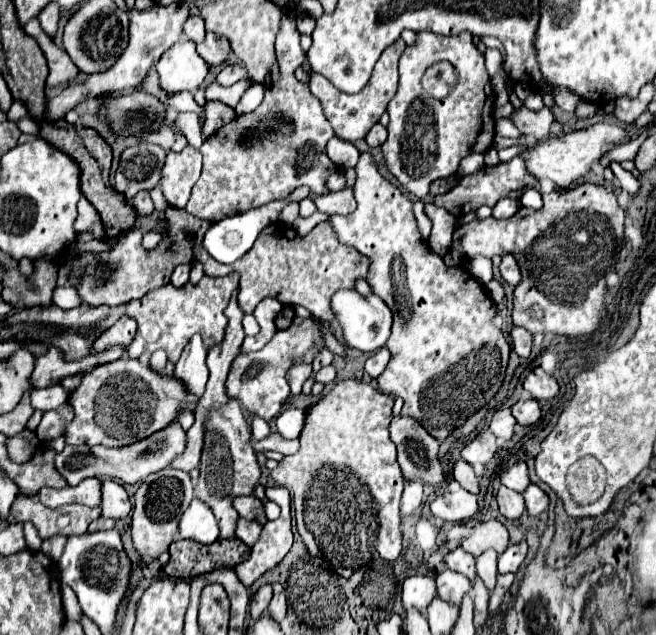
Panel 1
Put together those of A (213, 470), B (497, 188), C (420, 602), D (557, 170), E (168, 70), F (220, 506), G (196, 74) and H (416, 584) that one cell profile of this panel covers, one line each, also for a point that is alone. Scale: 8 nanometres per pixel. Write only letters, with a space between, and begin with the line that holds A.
A F
B
C H
D
E G

